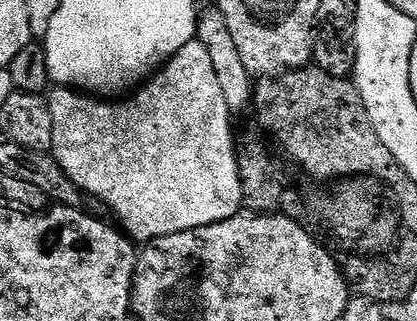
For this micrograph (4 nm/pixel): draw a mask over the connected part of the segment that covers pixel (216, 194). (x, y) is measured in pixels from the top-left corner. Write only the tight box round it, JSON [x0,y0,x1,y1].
[46,41,244,245]

